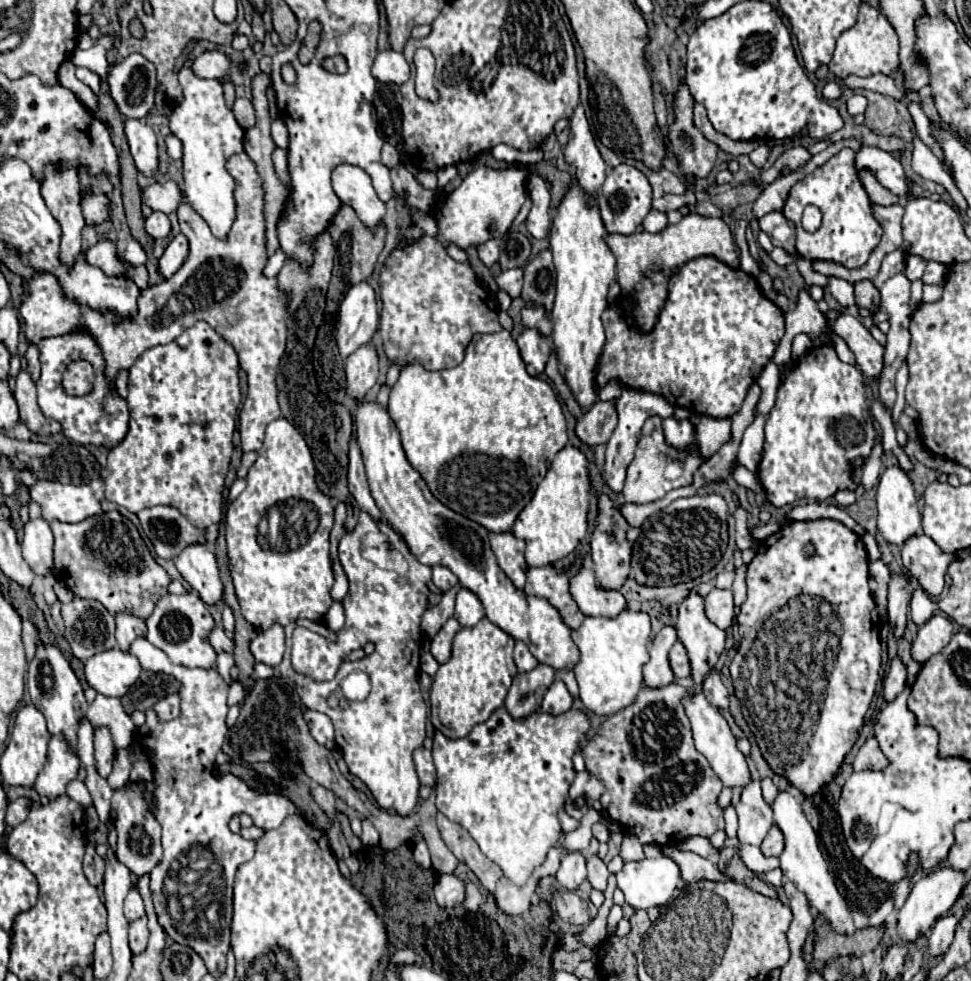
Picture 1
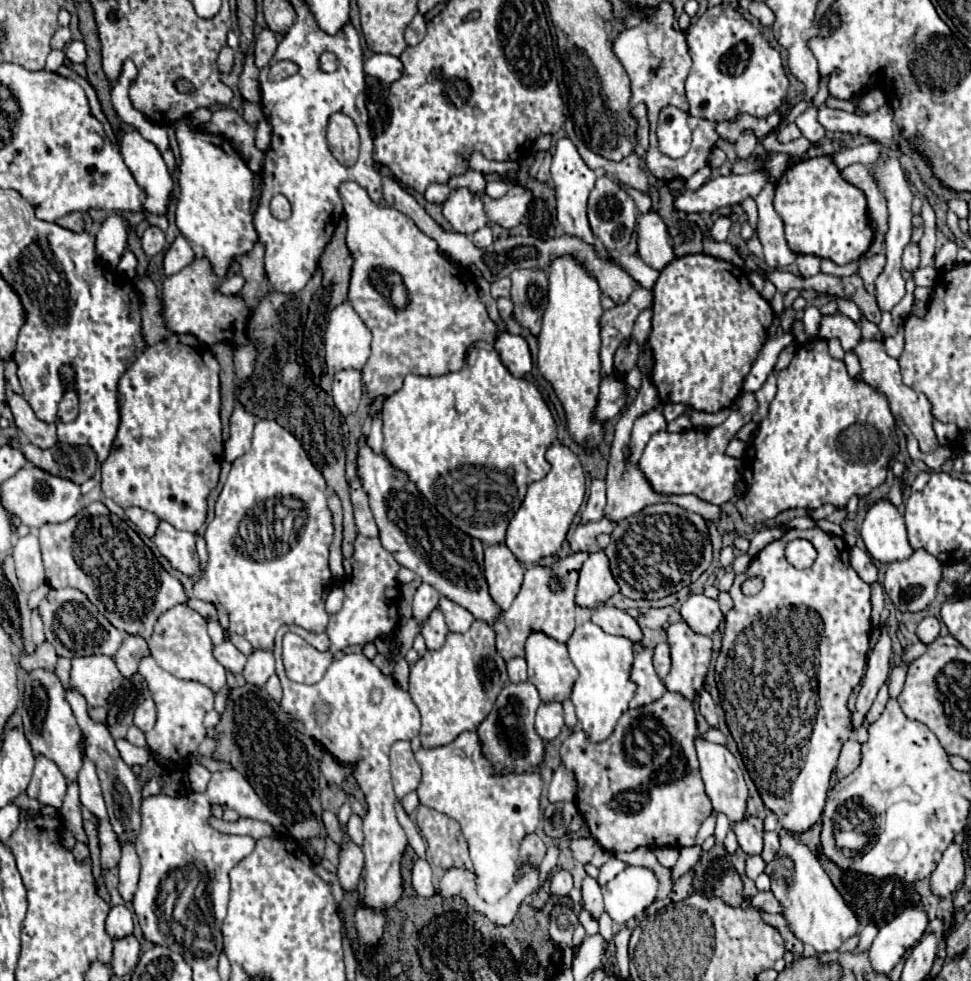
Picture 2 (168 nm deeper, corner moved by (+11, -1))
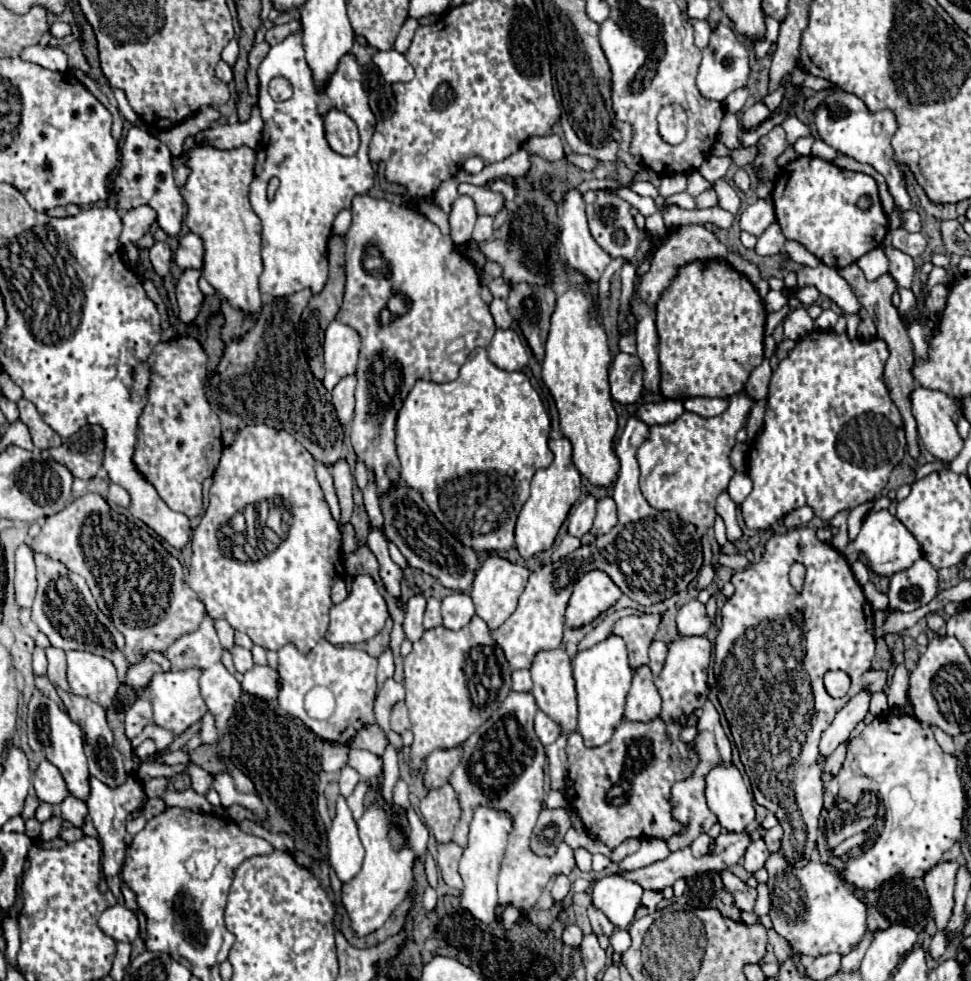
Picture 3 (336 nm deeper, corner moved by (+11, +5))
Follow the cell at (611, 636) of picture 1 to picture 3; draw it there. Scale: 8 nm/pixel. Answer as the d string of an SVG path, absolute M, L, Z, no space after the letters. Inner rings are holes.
M610 634L592 648L580 650L572 660L572 666L578 692L578 732L582 734L586 746L602 746L612 738L614 728L624 716L624 702L632 684L626 642L620 636Z

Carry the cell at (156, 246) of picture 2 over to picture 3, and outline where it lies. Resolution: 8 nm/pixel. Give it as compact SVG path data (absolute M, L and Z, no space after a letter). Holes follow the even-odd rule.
M154 242L154 246L150 248L150 260L152 260L152 266L158 272L158 276L166 276L168 274L170 258L172 258L170 248L164 242Z

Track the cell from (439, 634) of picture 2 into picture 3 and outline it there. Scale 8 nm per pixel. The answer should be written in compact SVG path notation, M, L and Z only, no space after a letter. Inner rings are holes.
M428 598L428 606L426 606L426 614L424 614L424 628L432 630L442 626L442 616L440 616L440 600L436 598Z

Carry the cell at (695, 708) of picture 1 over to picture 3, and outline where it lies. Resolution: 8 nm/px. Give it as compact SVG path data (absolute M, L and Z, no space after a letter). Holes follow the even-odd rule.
M718 764L706 774L706 802L728 832L742 832L754 820L754 794L746 788L744 778L734 764Z

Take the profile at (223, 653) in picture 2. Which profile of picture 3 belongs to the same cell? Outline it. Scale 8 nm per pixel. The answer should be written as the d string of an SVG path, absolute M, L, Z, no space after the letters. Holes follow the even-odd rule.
M238 644L232 646L232 648L230 648L230 654L232 654L232 660L234 660L236 670L242 672L242 674L254 666L250 650L246 650L246 648L242 648L242 646L238 646Z

